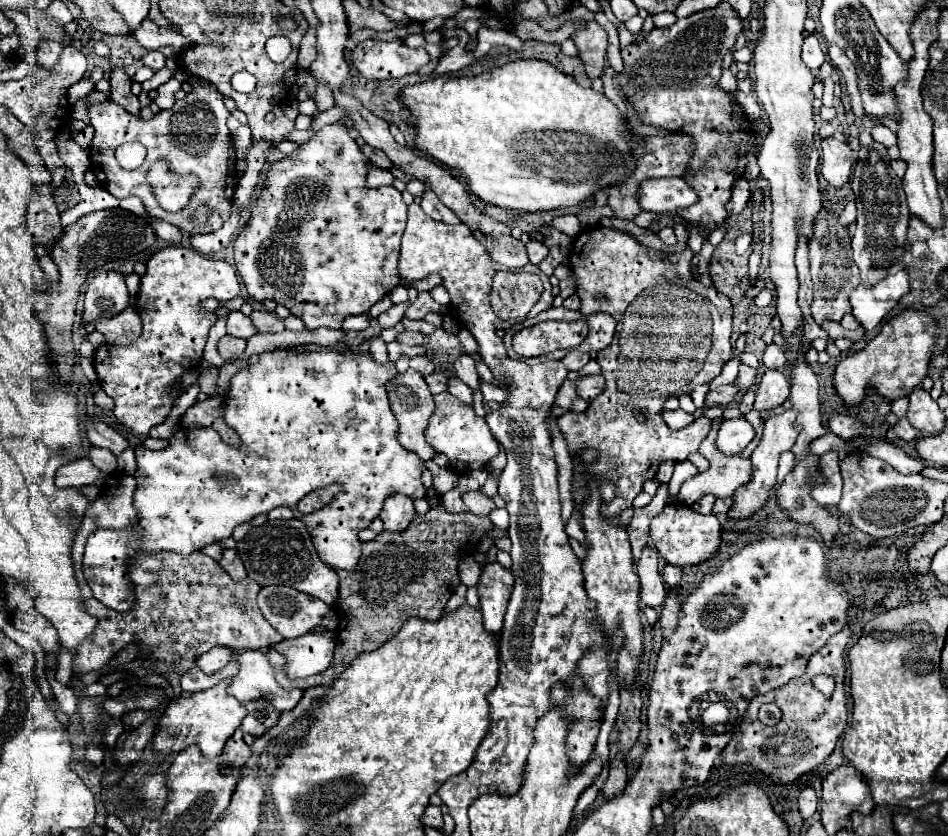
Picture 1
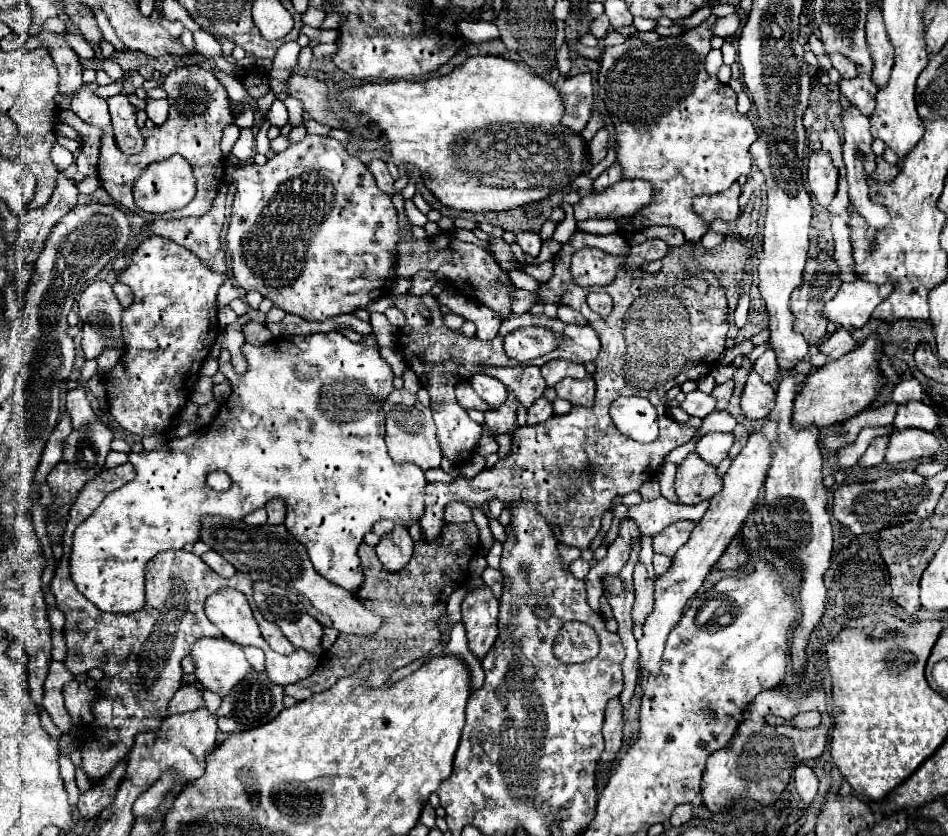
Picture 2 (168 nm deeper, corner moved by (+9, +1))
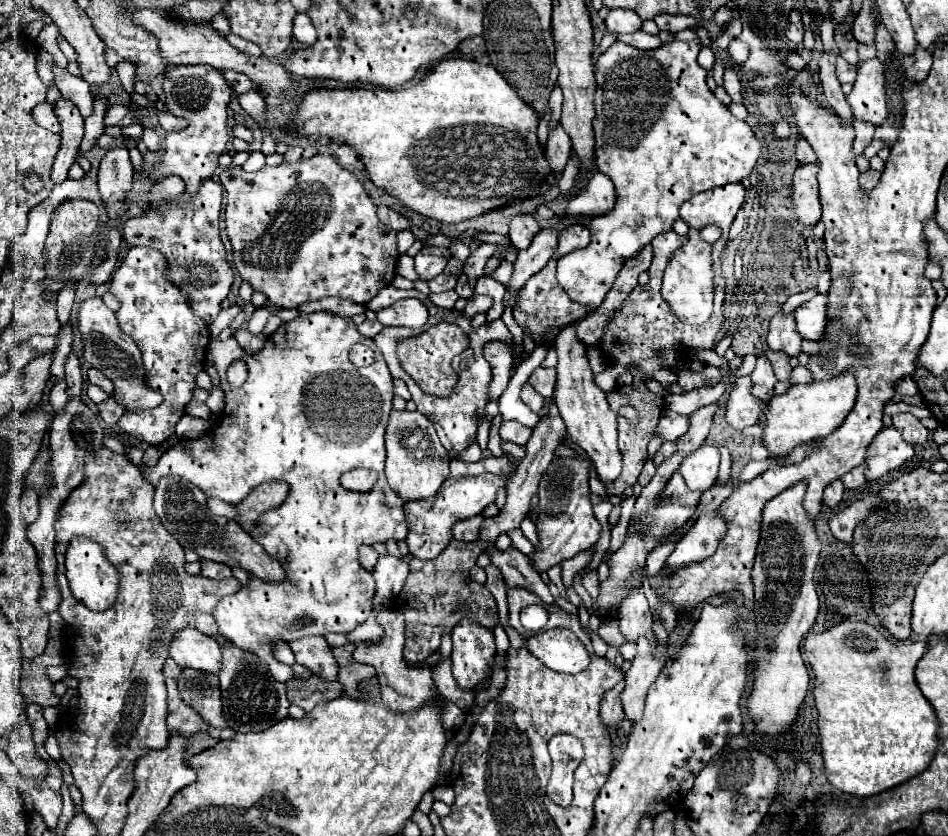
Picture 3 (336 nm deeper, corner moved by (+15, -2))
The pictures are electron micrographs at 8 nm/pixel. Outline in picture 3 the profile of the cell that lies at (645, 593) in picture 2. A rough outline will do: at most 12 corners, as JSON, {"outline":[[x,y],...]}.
{"outline":[[641,590],[621,604],[625,642],[653,636],[649,604]]}

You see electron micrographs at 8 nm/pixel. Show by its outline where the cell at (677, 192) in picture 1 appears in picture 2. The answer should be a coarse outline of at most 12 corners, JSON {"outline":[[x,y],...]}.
{"outline":[[623,179],[575,205],[575,221],[633,217],[653,201],[649,181]]}

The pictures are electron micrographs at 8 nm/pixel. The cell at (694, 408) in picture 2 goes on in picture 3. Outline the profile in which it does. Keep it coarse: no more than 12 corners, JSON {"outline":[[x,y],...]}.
{"outline":[[667,410],[657,424],[657,436],[675,442],[689,428],[687,416]]}

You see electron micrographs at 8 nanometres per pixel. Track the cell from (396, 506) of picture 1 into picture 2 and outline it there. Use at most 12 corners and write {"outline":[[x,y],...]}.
{"outline":[[397,523],[375,551],[385,569],[403,569],[413,553],[409,529]]}

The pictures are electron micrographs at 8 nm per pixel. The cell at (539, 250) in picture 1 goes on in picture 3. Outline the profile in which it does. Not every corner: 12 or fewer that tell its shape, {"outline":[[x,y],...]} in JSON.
{"outline":[[517,214],[509,238],[519,250],[529,248],[539,224],[533,216]]}

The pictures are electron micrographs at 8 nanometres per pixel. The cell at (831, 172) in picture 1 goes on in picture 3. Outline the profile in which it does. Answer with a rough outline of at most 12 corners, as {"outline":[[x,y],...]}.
{"outline":[[817,164],[795,170],[791,202],[805,226],[821,218]]}

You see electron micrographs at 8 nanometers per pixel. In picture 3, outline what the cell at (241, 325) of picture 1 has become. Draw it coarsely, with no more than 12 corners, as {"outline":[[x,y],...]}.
{"outline":[[245,328],[233,338],[249,354],[259,352],[265,344],[263,334],[251,334]]}

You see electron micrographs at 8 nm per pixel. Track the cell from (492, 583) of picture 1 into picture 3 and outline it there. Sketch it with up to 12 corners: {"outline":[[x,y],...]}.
{"outline":[[463,618],[453,628],[453,678],[477,690],[491,676],[495,638]]}

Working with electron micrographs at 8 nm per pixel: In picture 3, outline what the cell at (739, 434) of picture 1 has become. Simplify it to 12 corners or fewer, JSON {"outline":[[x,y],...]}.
{"outline":[[697,448],[679,466],[689,490],[715,484],[719,450]]}

